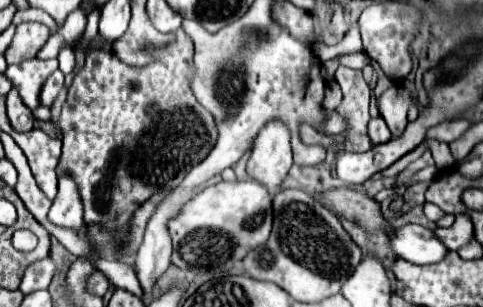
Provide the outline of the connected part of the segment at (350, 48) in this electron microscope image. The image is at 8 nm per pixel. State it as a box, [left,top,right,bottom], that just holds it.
[334,22,371,65]

